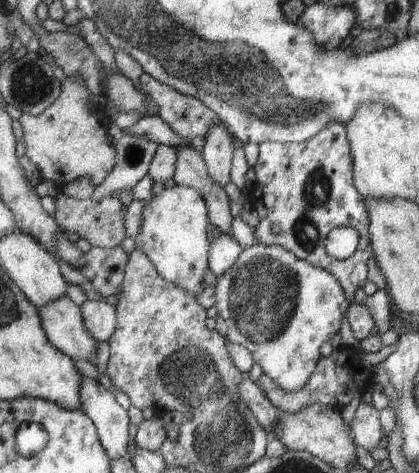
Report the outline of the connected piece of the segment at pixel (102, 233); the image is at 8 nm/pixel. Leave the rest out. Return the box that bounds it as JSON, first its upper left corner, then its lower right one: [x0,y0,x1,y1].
[55,194,126,248]

